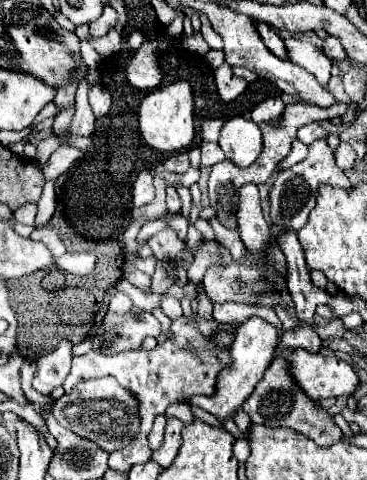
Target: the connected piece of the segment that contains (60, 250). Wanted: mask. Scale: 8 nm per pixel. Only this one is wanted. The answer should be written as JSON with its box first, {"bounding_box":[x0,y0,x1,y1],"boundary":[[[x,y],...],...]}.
{"bounding_box":[30,227,66,256],"boundary":[[[46,227],[34,229],[30,238],[35,241],[42,241],[55,256],[61,256],[66,253],[66,247],[60,239],[58,231],[53,228],[51,230],[46,229]]]}

